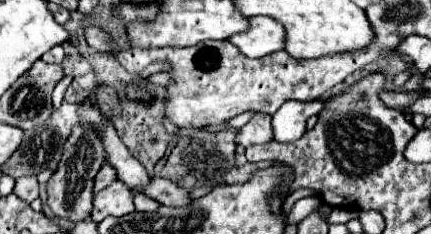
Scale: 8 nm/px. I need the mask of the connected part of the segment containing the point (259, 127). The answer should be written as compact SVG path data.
M257 112L239 132L237 132L237 144L243 148L253 144L267 144L273 140L273 128L271 128L271 116L265 112Z

